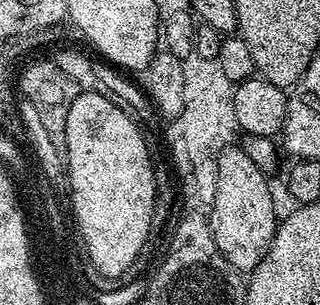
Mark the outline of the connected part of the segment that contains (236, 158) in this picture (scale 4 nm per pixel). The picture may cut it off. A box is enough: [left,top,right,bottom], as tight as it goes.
[208,145,278,273]

